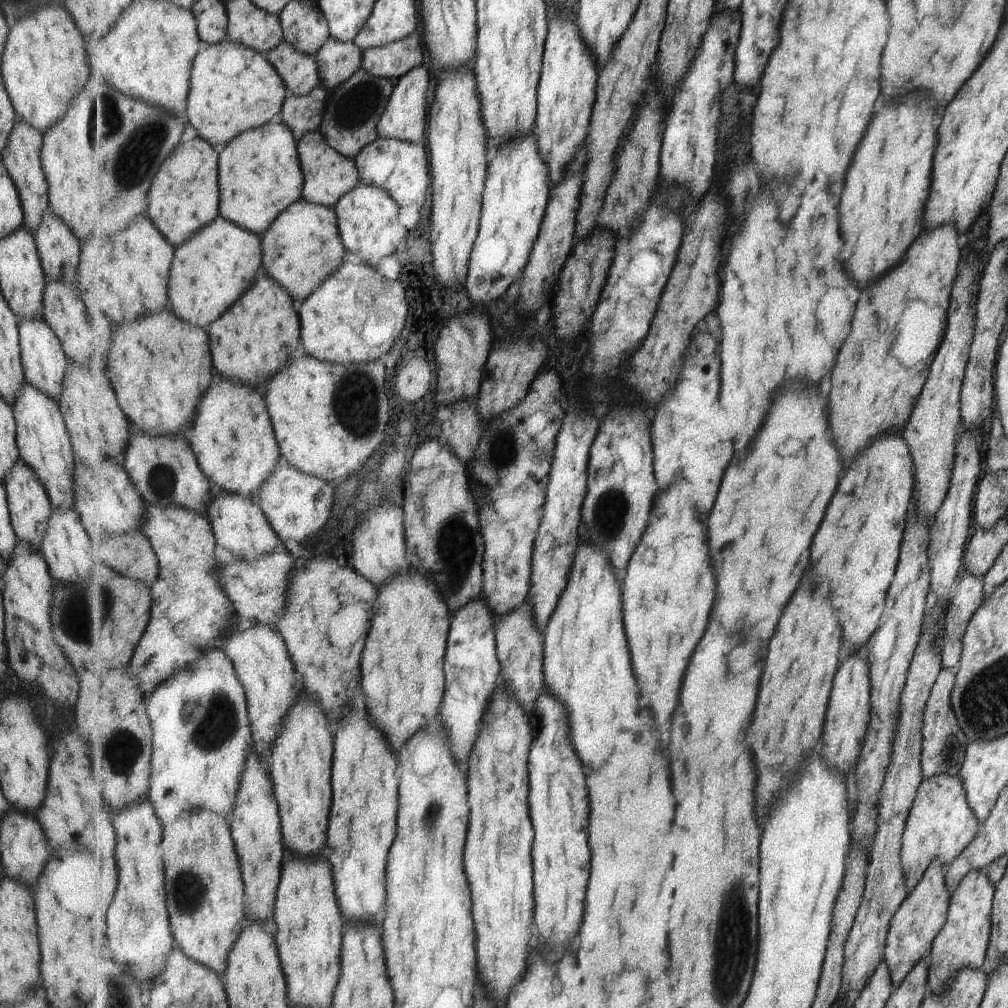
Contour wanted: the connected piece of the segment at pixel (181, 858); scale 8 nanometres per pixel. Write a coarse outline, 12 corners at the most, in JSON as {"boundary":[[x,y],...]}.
{"boundary":[[229,824],[163,834],[175,944],[223,976],[247,926]]}

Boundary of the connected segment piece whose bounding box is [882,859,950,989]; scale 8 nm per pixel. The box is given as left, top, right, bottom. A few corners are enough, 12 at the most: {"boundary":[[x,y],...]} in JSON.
{"boundary":[[930,862],[891,917],[882,961],[893,989],[946,922],[945,867]]}

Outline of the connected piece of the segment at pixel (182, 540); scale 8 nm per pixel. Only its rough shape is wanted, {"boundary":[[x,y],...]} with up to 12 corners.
{"boundary":[[146,502],[160,560],[128,672],[149,700],[231,624],[210,519]]}

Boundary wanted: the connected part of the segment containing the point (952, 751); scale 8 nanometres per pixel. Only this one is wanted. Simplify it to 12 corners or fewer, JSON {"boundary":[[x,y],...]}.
{"boundary":[[940,670],[922,712],[921,777],[955,777],[968,742]]}

